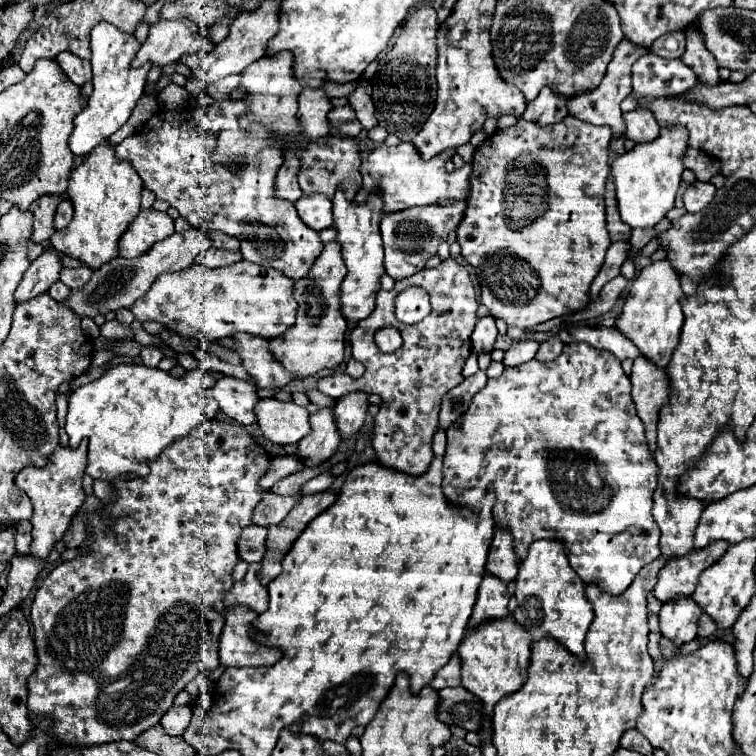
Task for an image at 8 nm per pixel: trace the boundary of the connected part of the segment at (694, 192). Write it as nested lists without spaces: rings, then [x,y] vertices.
[[[696,180],[684,192],[684,206],[686,206],[686,210],[688,212],[700,212],[702,208],[706,208],[710,204],[710,200],[714,198],[714,192],[716,192],[716,188],[710,182]]]

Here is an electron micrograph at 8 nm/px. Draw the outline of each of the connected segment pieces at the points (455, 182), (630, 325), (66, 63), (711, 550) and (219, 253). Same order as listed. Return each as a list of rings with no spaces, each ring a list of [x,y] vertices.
[[[402,142],[400,146],[394,146],[394,148],[380,144],[376,150],[370,152],[370,156],[360,166],[364,186],[354,198],[356,204],[364,204],[368,194],[372,194],[372,192],[378,192],[382,196],[384,214],[394,214],[394,212],[400,212],[400,210],[412,208],[412,206],[438,204],[442,200],[466,200],[470,194],[468,176],[472,173],[472,166],[466,163],[452,173],[446,172],[444,164],[452,152],[454,150],[448,150],[446,154],[440,154],[432,160],[422,160],[412,142]]]
[[[658,260],[646,266],[636,280],[630,284],[626,292],[626,300],[622,306],[622,314],[616,318],[616,328],[628,336],[642,356],[650,358],[650,362],[666,368],[672,352],[680,342],[680,330],[684,324],[684,314],[680,308],[680,298],[684,296],[680,288],[680,280],[676,270],[672,270],[668,260]]]
[[[58,54],[56,62],[60,64],[60,68],[64,70],[64,74],[76,86],[84,86],[92,78],[92,70],[90,70],[90,62],[88,60],[82,60],[82,58],[72,56],[72,54]]]
[[[714,542],[702,550],[692,550],[682,558],[672,558],[658,576],[654,596],[664,602],[674,602],[676,598],[686,598],[694,592],[698,576],[702,570],[710,568],[726,552],[726,542]]]
[[[208,248],[204,250],[196,262],[206,266],[206,268],[222,268],[222,266],[230,266],[242,260],[240,252],[230,252],[230,250],[218,250],[218,248]]]

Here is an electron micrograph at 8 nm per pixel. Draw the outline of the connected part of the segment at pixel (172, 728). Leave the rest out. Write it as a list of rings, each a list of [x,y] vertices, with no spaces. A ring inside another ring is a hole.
[[[172,706],[164,718],[160,718],[160,724],[166,734],[170,736],[180,736],[184,728],[188,728],[192,718],[192,708],[190,706]]]

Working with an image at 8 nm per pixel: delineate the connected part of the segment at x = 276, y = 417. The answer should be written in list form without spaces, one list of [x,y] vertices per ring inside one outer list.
[[[268,398],[268,400],[260,400],[256,406],[256,416],[258,416],[258,426],[264,432],[264,436],[268,440],[272,440],[274,444],[296,444],[300,442],[304,436],[310,434],[310,412],[294,402],[280,402],[276,398]]]

